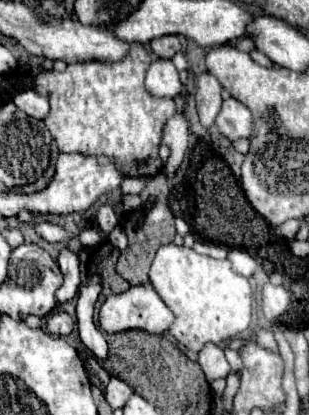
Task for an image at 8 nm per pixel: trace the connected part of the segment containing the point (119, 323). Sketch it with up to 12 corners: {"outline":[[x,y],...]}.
{"outline":[[150,283],[108,297],[106,333],[166,333],[172,311]]}

